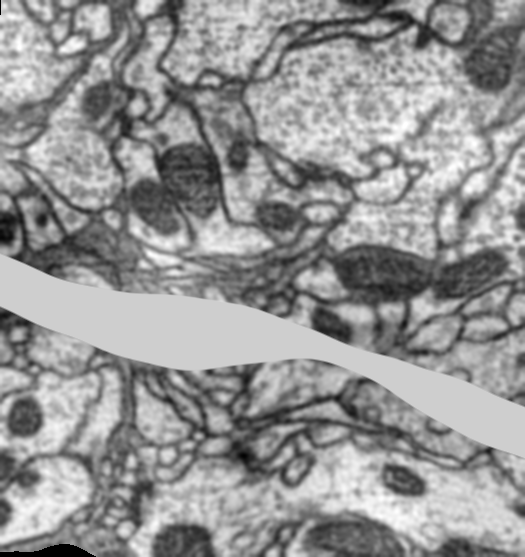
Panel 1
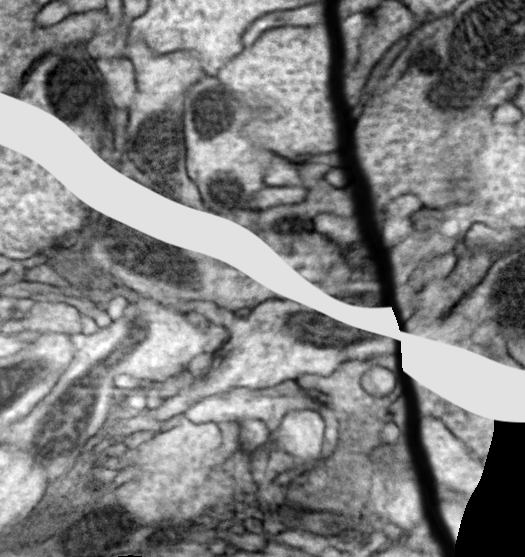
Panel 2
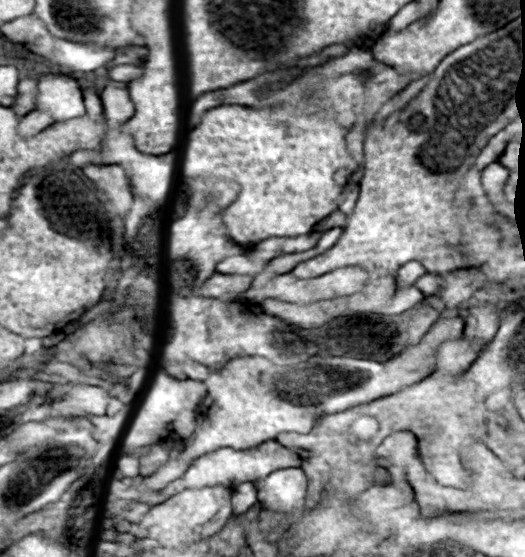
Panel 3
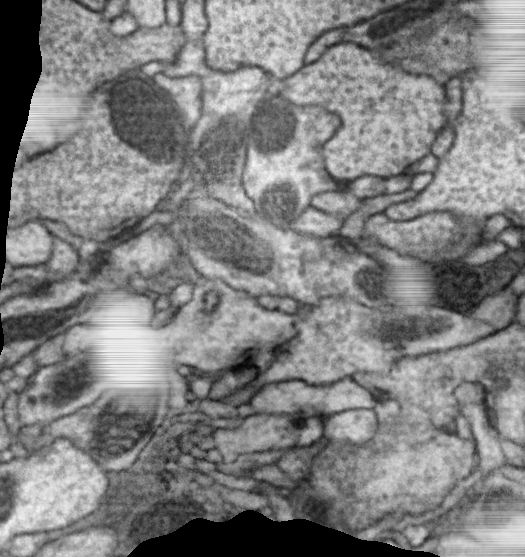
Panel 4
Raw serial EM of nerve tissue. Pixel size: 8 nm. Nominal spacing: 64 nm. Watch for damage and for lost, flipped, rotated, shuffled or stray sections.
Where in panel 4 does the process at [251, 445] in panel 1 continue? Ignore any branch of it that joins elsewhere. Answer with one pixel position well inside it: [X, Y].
[312, 430]

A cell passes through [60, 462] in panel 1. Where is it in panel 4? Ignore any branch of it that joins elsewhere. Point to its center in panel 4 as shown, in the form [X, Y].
[49, 491]

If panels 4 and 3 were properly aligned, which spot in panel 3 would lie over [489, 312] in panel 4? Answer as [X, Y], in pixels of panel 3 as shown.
[412, 360]

